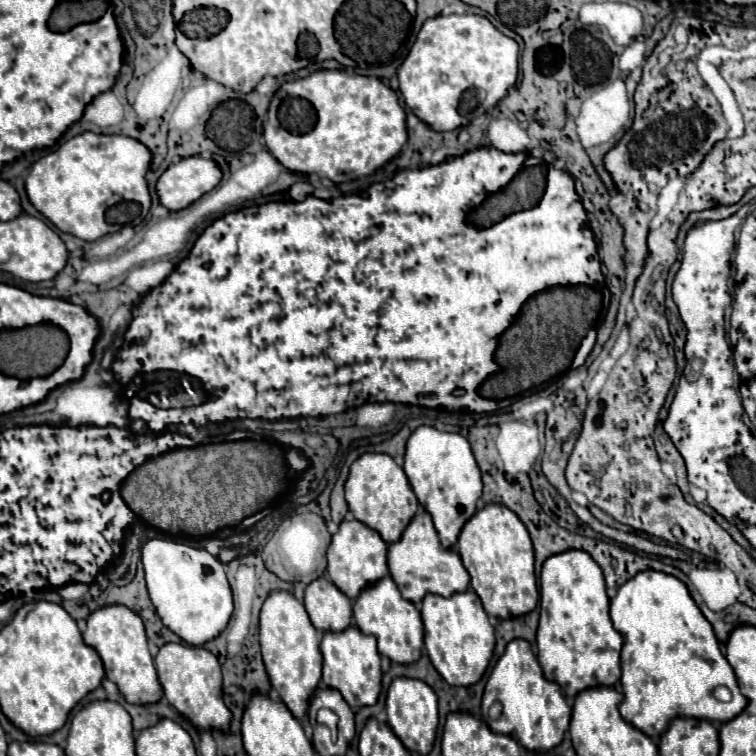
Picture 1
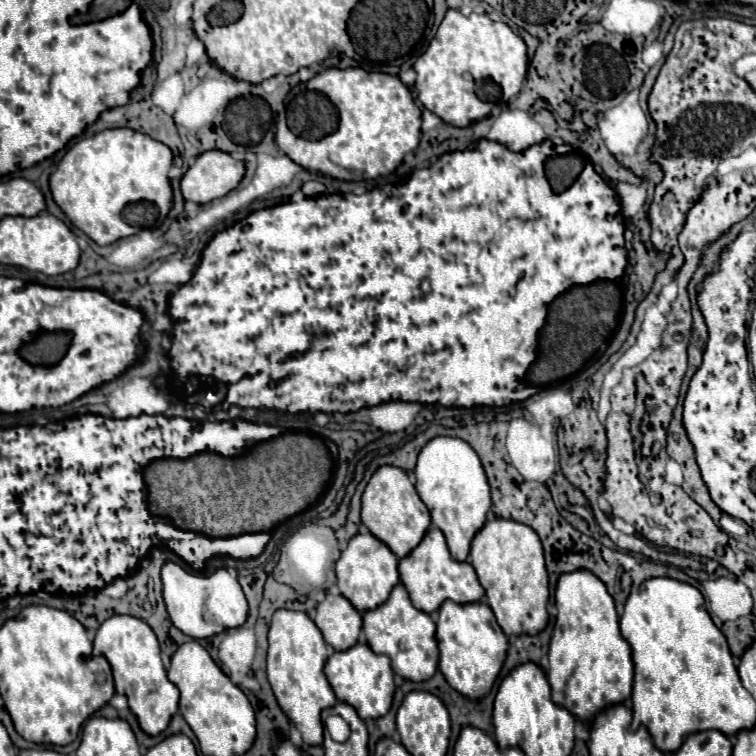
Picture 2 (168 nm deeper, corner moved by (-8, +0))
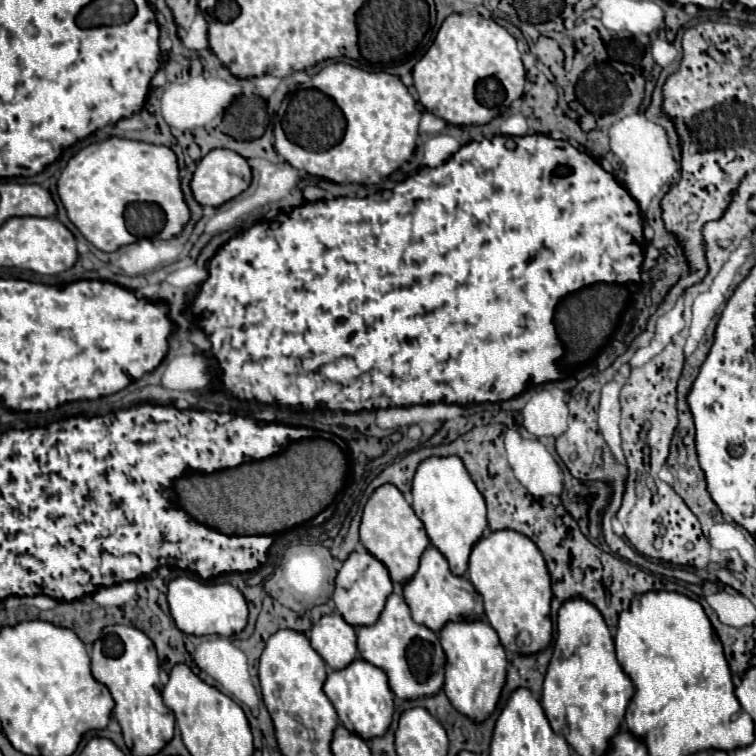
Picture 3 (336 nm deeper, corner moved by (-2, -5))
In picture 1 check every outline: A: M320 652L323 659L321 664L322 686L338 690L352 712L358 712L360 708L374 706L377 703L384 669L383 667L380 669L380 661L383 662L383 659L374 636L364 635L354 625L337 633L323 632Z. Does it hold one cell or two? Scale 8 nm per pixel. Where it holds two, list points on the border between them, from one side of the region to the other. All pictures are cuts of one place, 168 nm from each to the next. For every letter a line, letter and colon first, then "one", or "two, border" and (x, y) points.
A: one

